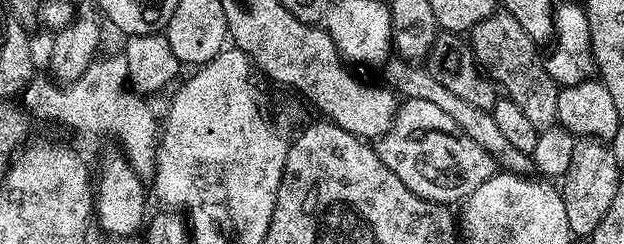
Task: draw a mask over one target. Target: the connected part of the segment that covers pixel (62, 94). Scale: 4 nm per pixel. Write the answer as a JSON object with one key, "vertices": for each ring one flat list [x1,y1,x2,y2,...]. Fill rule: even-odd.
{"vertices":[[123,56,116,58,97,57,82,72,82,76,73,82,63,84,53,80,51,77,33,77,32,81,24,87,22,91,22,106,29,115,37,114,40,118,50,118,54,122,61,122,64,126,69,126,72,130,93,130,96,134,113,134,122,147,122,153,128,159,141,176,151,175,156,169,156,148,158,145,158,118,152,115,152,110,147,106,145,99,141,95,133,92,128,84,128,73,126,72,126,60]]}

